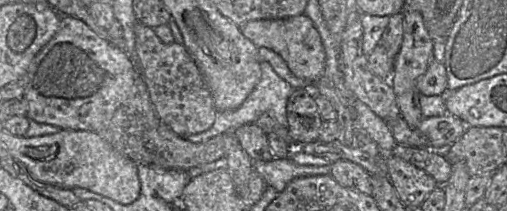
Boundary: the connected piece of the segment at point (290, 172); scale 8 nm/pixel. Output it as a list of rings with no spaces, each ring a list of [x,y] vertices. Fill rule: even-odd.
[[[289,157],[284,159],[273,158],[271,161],[253,161],[255,169],[278,192],[285,189],[287,184],[297,177],[329,175],[331,164],[324,166],[298,165]]]

